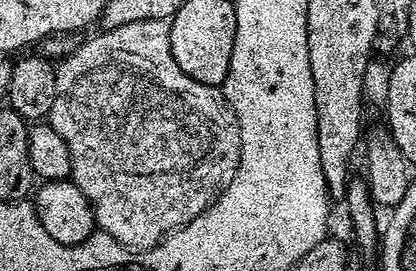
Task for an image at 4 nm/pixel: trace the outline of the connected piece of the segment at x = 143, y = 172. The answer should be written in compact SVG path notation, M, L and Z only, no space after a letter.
M165 20L130 22L119 28L107 28L99 31L99 36L78 44L56 68L56 102L52 102L52 110L48 122L60 138L68 146L70 155L69 179L80 186L80 194L88 198L94 211L95 225L106 232L116 242L125 248L132 248L136 252L144 252L147 248L154 248L161 240L183 228L206 211L214 203L219 192L222 191L227 180L234 175L240 162L240 126L236 114L228 106L221 87L212 84L196 82L180 66L176 66L176 58L172 58L172 42L170 41L170 26Z

